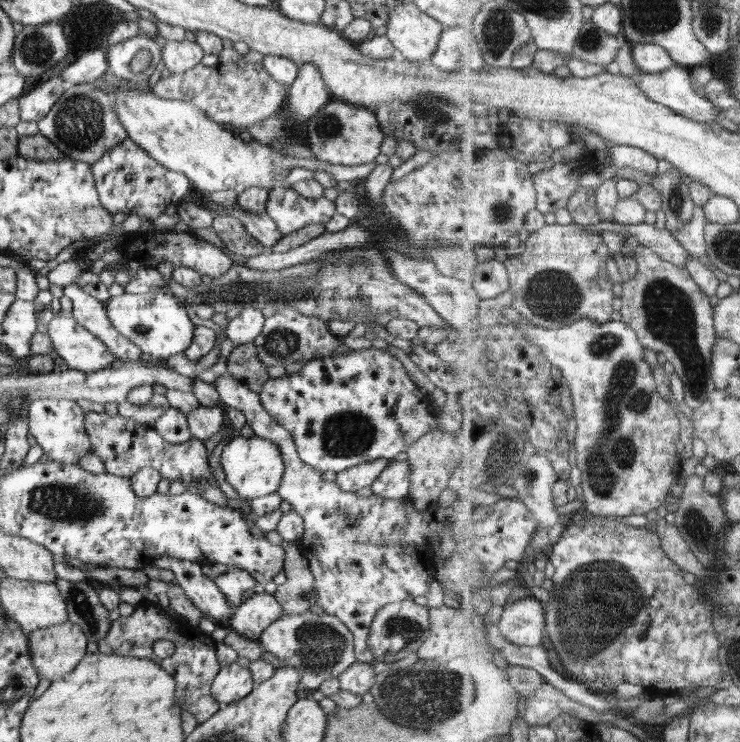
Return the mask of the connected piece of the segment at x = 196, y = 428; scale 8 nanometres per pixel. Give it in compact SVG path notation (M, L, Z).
M200 406L186 413L191 435L198 440L208 440L222 428L225 417L223 408L216 406Z

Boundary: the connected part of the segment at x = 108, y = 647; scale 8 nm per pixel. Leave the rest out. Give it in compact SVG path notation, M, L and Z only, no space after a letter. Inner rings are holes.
M143 600L135 606L130 616L120 616L112 622L112 626L108 628L108 634L98 640L98 652L145 658L160 664L176 680L178 704L190 711L197 720L197 725L200 725L207 722L206 720L221 707L211 696L211 686L221 670L216 656L217 644L211 635L202 633L199 627L183 623L172 613L163 610L159 604ZM157 640L174 642L174 654L164 659L156 656L152 646Z

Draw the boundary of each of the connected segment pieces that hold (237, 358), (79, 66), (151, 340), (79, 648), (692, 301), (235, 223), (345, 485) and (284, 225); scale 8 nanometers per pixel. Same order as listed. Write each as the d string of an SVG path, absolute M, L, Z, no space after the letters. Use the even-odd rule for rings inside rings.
M254 343L238 344L229 355L227 372L234 380L240 380L252 392L259 394L264 383L271 379L267 367L258 357Z
M90 50L86 54L82 54L76 62L72 62L62 74L60 78L72 84L84 84L84 82L92 82L100 75L104 74L108 69L108 58L104 56L104 50Z
M124 292L118 296L111 296L106 303L104 309L109 315L110 325L121 336L124 336L128 341L138 345L144 356L153 360L158 358L170 358L174 354L182 354L186 348L192 344L194 337L195 325L188 317L185 305L180 300L168 293L144 293L130 294Z
M70 620L29 633L30 658L32 658L31 662L39 679L54 682L58 678L66 678L76 668L76 664L79 664L84 658L87 642L88 640L80 624L74 624Z
M644 244L638 245L635 255L640 262L640 273L634 278L634 282L623 283L623 308L620 310L622 319L639 332L644 345L666 354L668 360L676 367L676 371L686 381L688 392L686 404L694 410L699 410L710 400L711 394L718 389L713 373L715 348L720 340L716 322L716 306L712 304L710 294L706 294L706 290L700 286L688 268L668 261Z
M215 216L212 227L232 253L247 259L267 252L258 239L251 236L242 222L230 216Z
M378 459L351 466L337 474L335 483L343 491L356 493L361 488L371 487L387 464L387 459Z
M278 187L271 191L266 214L278 226L283 237L312 223L326 224L337 215L334 202L325 197L308 199L292 188Z

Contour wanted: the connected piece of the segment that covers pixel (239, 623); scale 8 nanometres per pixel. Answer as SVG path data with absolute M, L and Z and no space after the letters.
M254 593L243 600L234 616L230 618L230 626L241 635L258 640L260 634L284 614L282 605L270 593Z

